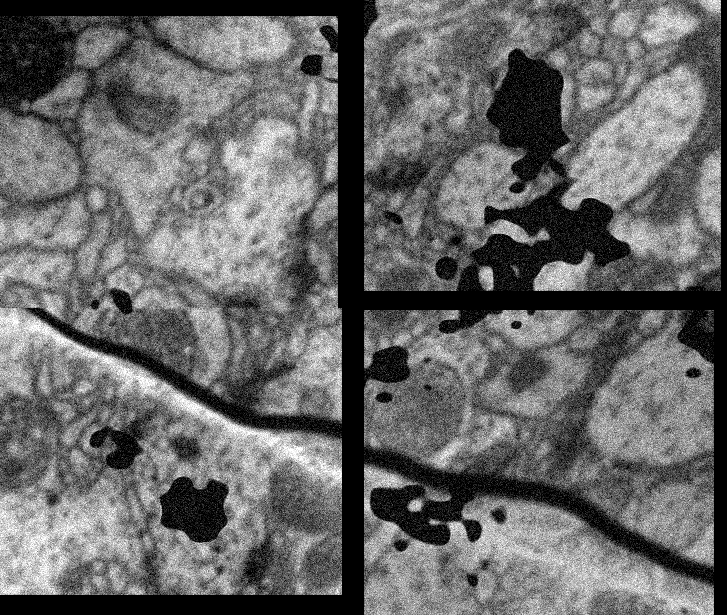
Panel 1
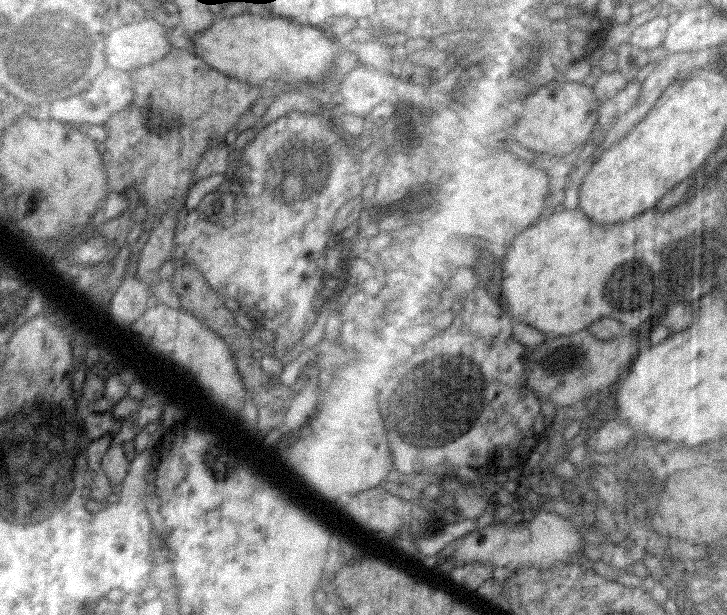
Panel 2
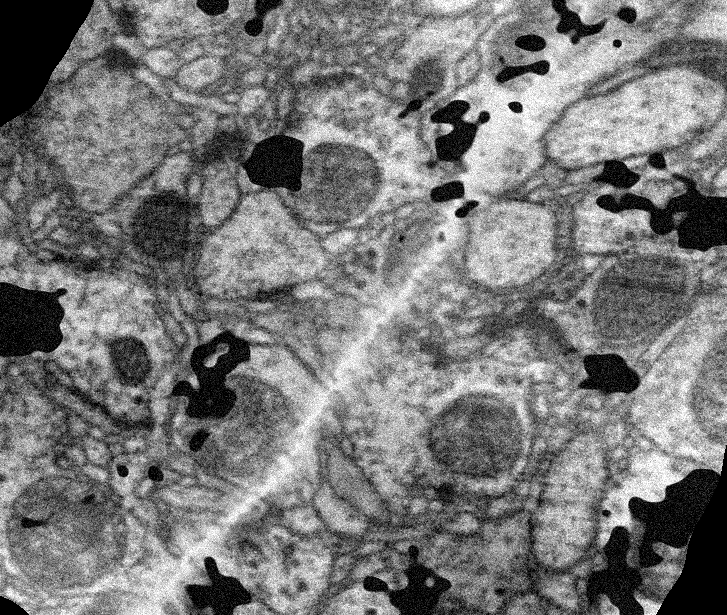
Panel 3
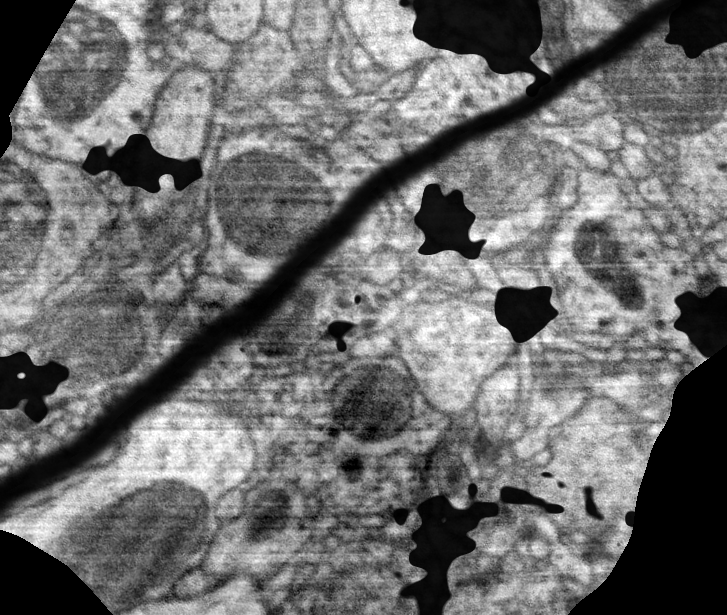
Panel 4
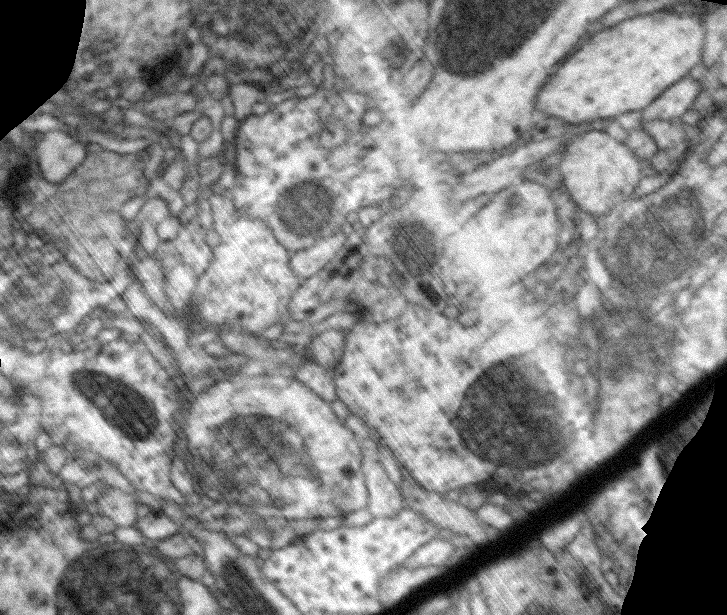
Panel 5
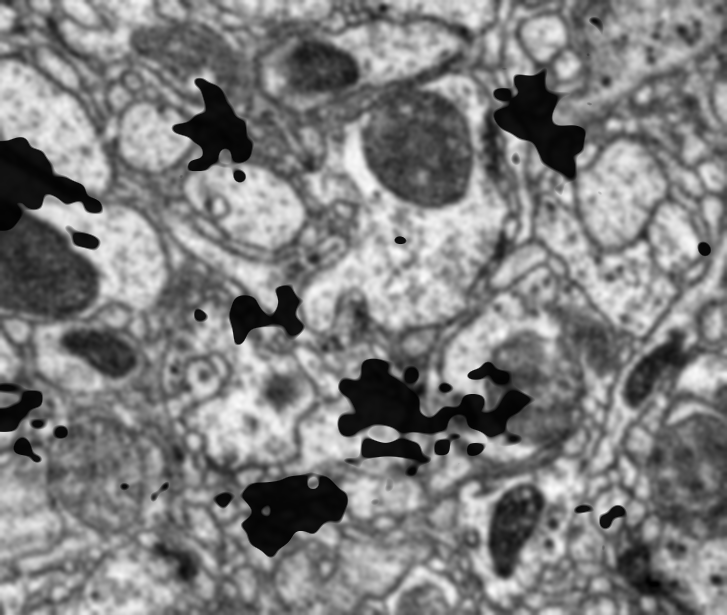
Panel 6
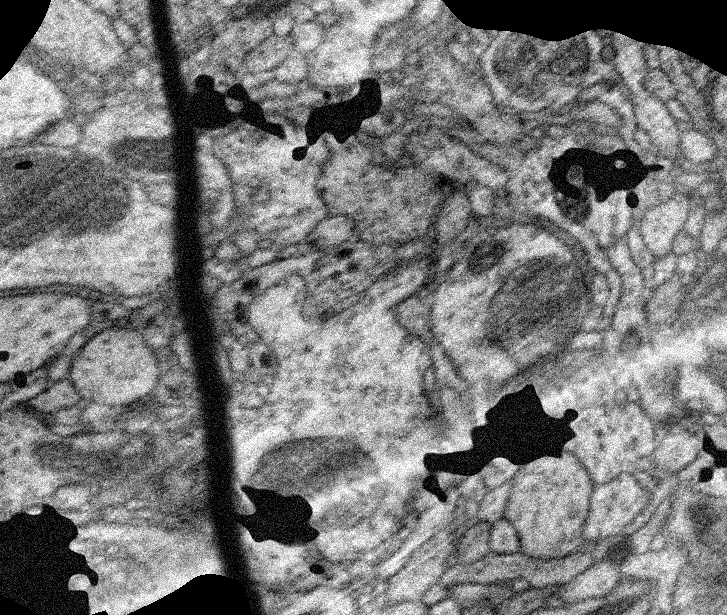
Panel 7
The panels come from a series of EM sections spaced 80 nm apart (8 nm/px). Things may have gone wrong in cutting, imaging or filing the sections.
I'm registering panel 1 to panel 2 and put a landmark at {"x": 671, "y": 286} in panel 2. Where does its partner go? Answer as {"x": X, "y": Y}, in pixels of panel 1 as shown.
{"x": 657, "y": 273}

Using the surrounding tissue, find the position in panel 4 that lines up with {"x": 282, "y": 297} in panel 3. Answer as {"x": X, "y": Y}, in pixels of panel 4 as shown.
{"x": 432, "y": 289}

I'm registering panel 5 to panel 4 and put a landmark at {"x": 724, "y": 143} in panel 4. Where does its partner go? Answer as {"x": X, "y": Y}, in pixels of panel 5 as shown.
{"x": 46, "y": 557}

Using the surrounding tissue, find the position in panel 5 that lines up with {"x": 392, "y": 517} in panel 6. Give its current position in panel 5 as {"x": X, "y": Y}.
{"x": 154, "y": 286}

